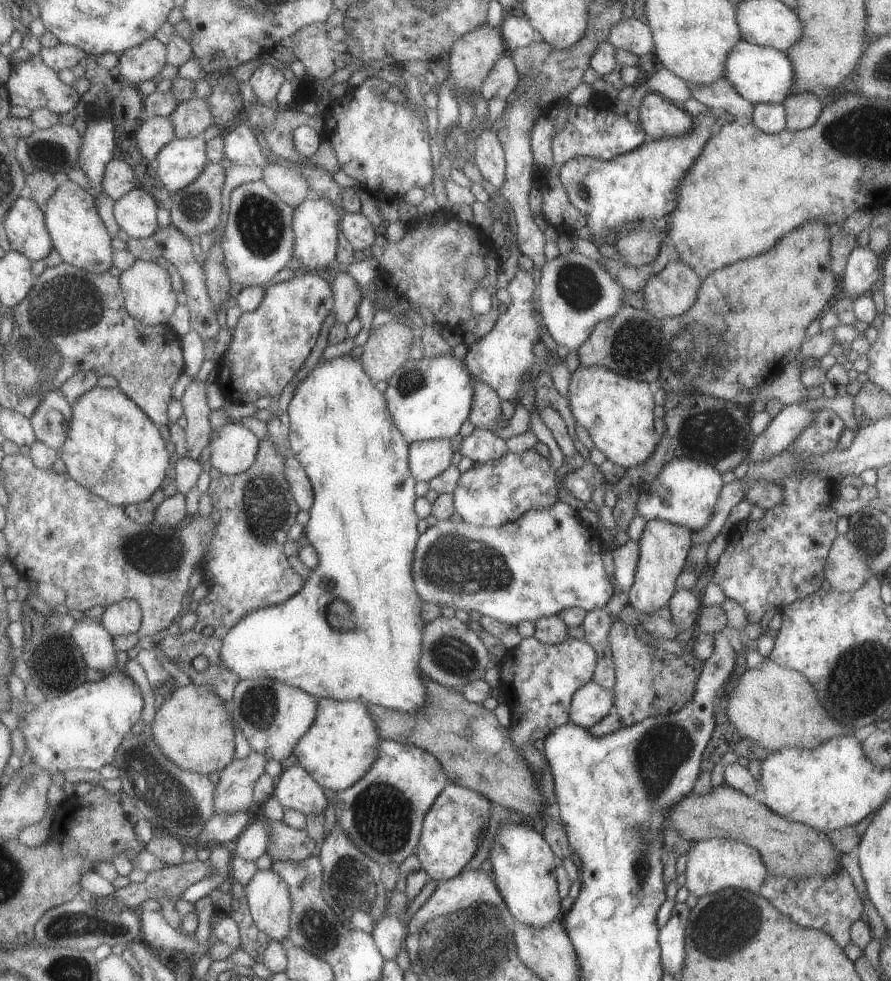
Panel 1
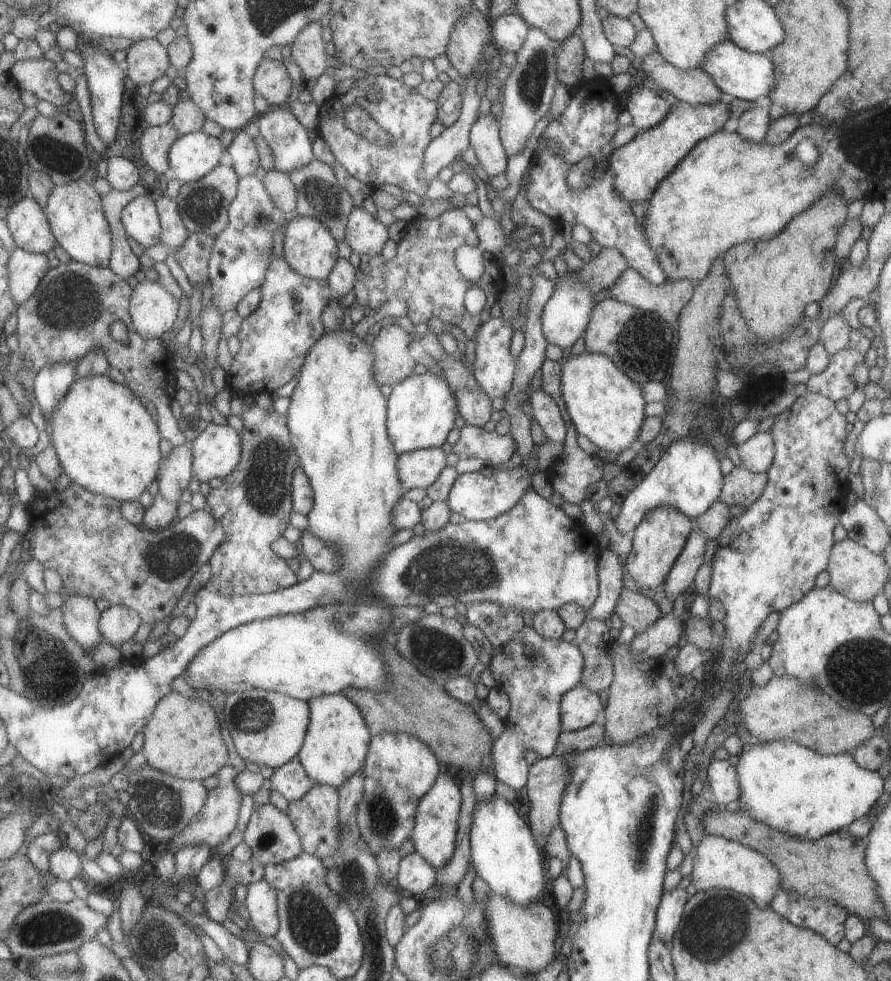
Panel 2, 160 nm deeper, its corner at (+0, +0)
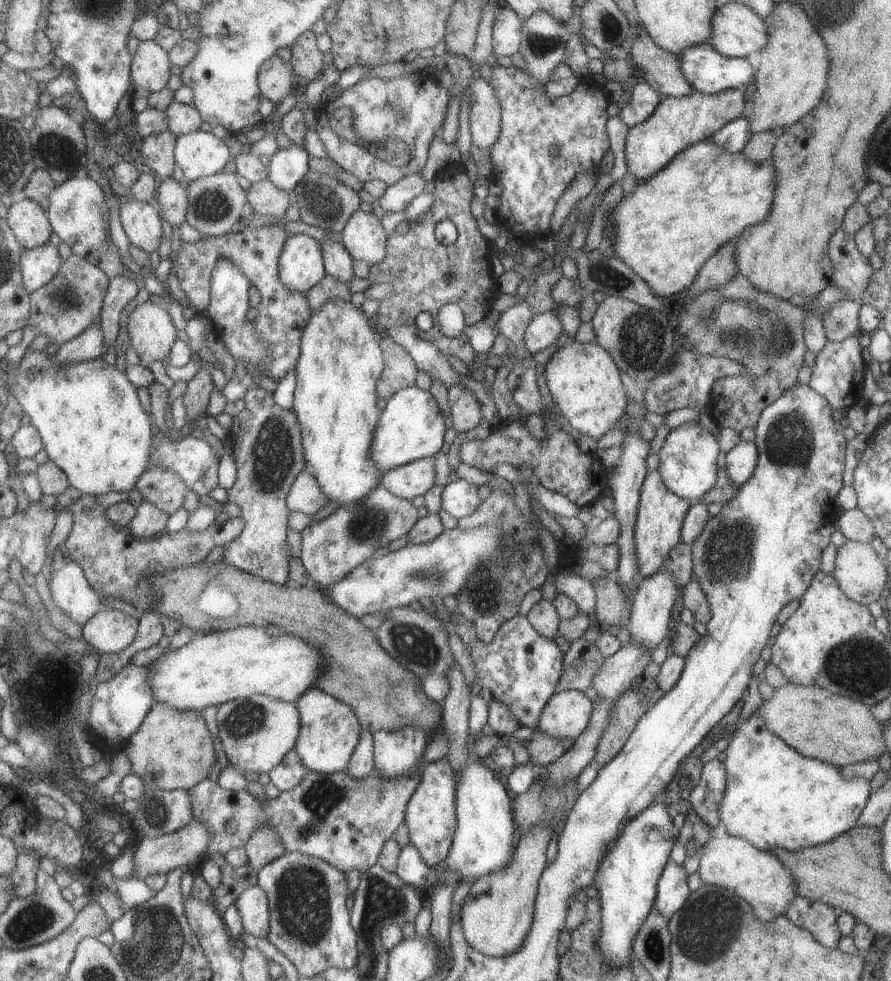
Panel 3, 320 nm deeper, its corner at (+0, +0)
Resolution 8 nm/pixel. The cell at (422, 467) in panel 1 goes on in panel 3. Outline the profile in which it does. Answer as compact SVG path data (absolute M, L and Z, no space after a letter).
M427 457L388 470L378 484L393 496L411 501L415 496L423 496L434 485L434 478L433 459Z

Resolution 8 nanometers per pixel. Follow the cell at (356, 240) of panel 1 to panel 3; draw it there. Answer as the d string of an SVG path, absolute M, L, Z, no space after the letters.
M355 211L341 230L340 243L353 260L379 264L385 256L386 236L373 213Z

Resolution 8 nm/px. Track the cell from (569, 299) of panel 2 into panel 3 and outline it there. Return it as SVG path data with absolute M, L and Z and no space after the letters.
M543 311L533 315L523 331L522 341L533 355L557 340L562 331L556 312Z

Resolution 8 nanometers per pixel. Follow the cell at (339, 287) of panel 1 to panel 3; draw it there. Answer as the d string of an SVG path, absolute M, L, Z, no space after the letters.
M321 240L319 243L324 271L343 281L345 284L349 283L351 278L351 255L344 249L340 241Z

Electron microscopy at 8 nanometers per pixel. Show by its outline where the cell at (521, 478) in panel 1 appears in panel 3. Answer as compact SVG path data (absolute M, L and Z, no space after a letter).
M463 479L448 482L442 488L441 509L456 519L469 516L480 504L477 498L479 491L484 490Z

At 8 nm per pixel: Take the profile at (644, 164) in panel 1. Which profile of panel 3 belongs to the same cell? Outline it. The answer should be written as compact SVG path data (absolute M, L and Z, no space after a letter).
M741 88L723 89L713 94L693 90L680 97L662 97L649 118L628 128L624 147L627 172L634 174L636 182L649 178L667 165L679 151L707 140L729 121L743 116L747 108Z

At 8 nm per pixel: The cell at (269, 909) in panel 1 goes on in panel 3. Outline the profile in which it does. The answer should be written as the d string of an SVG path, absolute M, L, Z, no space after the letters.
M256 884L243 890L236 902L243 919L243 930L257 938L266 938L269 932L269 902L264 891Z

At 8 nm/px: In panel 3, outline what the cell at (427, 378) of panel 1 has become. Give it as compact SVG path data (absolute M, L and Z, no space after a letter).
M416 385L402 388L386 400L373 431L368 457L383 474L398 466L432 457L443 446L443 433L448 425L429 391L420 390Z

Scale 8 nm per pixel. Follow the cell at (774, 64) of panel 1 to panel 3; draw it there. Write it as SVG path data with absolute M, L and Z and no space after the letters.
M707 43L684 48L676 54L676 59L684 81L703 94L718 93L723 89L743 89L745 84L753 82L754 71L745 57L724 57Z

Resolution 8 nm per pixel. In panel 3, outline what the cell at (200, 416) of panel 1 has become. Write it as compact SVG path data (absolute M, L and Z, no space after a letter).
M153 467L143 473L136 488L144 500L152 502L170 515L184 508L186 494L189 491L180 474L164 467Z

